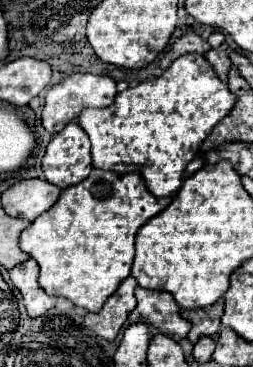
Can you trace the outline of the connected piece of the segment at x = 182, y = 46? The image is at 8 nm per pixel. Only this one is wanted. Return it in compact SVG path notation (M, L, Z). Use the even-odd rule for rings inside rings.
M187 33L187 35L175 39L175 43L169 47L169 51L165 51L165 55L159 61L159 67L167 69L171 65L171 61L175 61L177 57L181 57L185 53L201 53L203 55L203 53L207 53L207 49L209 49L209 43L205 39L201 39L195 33Z

